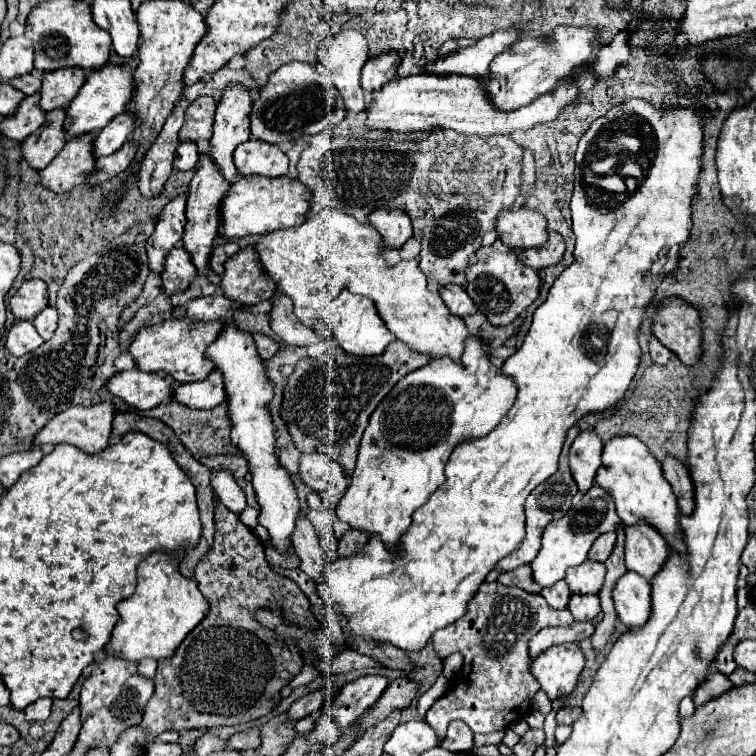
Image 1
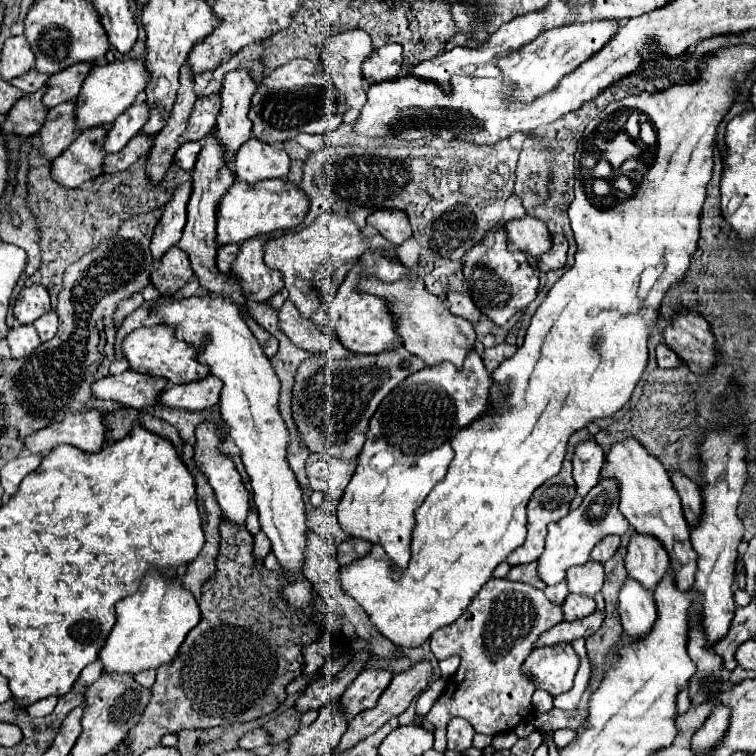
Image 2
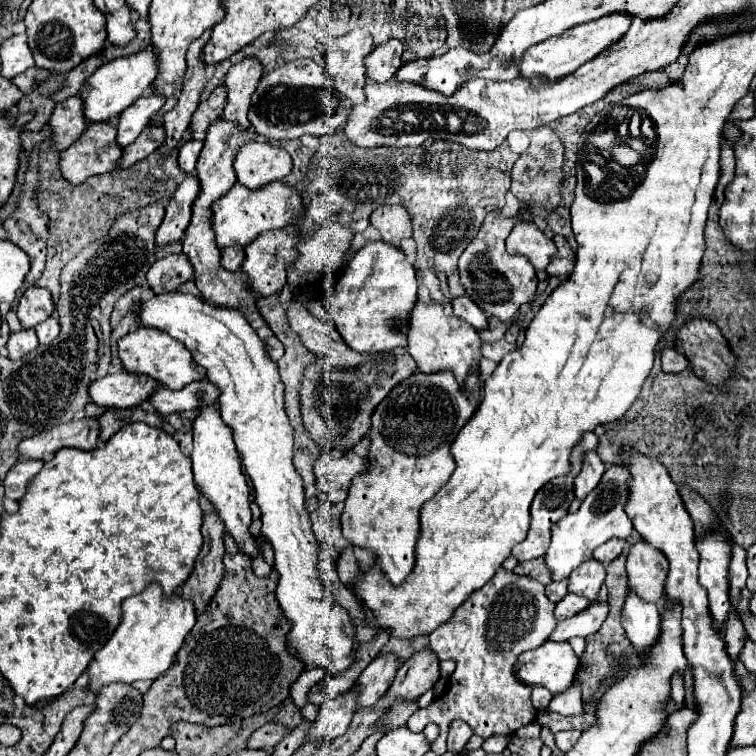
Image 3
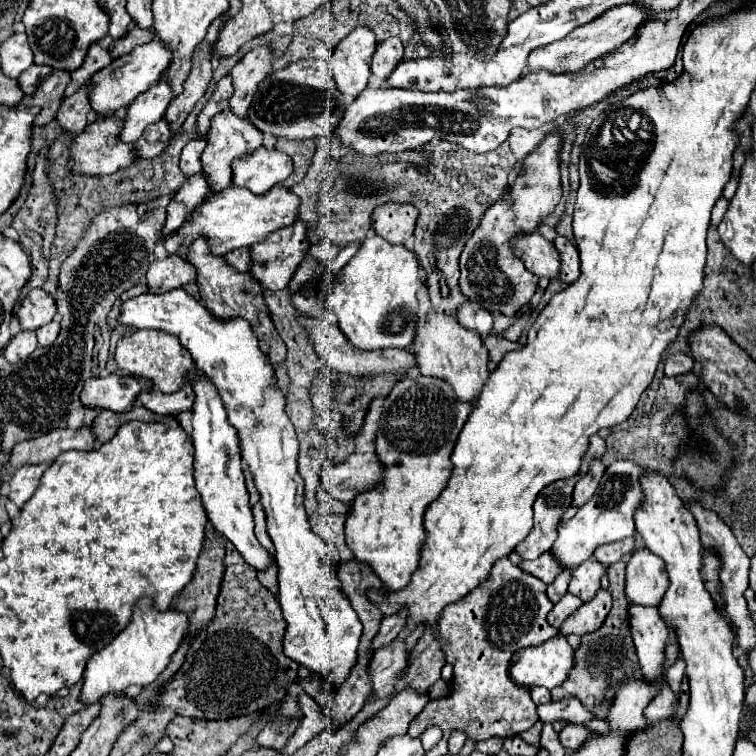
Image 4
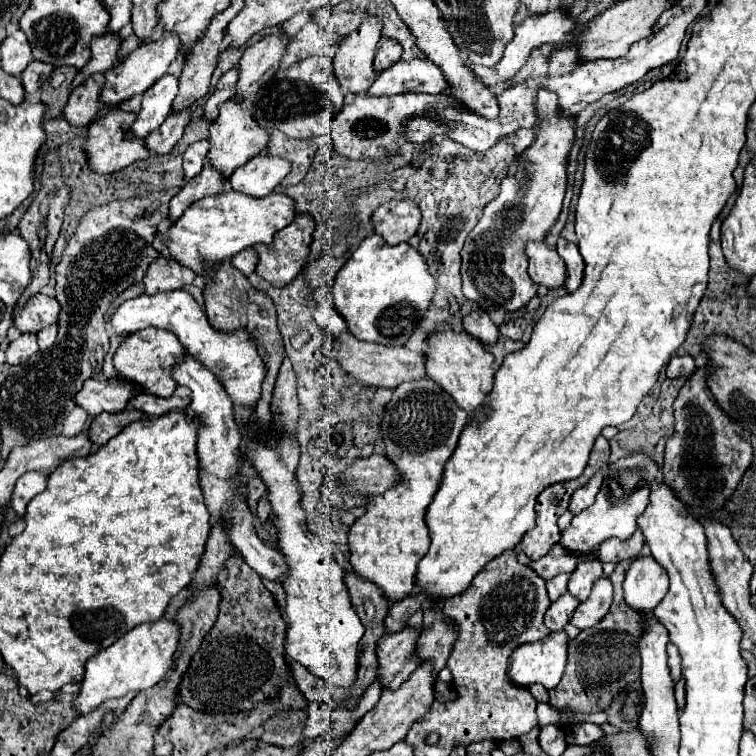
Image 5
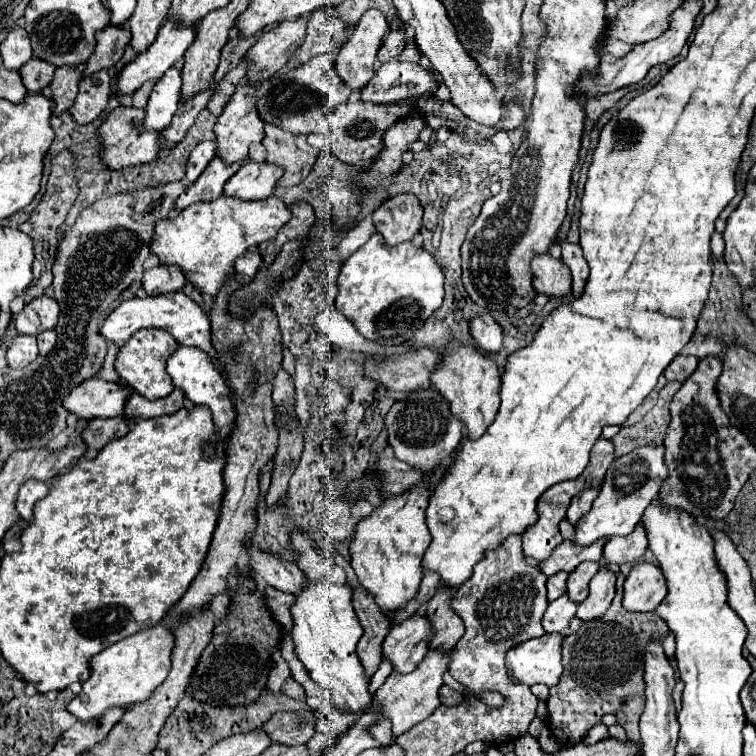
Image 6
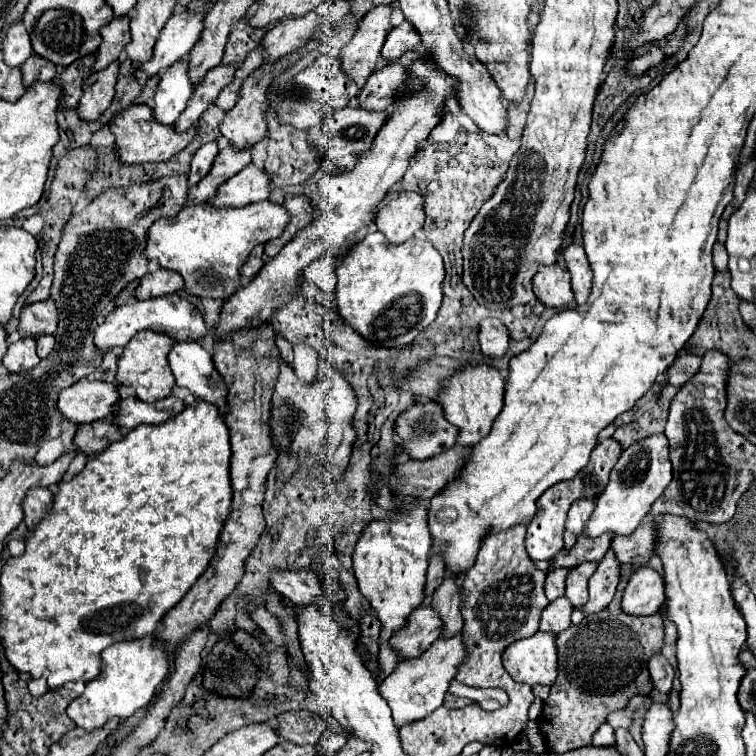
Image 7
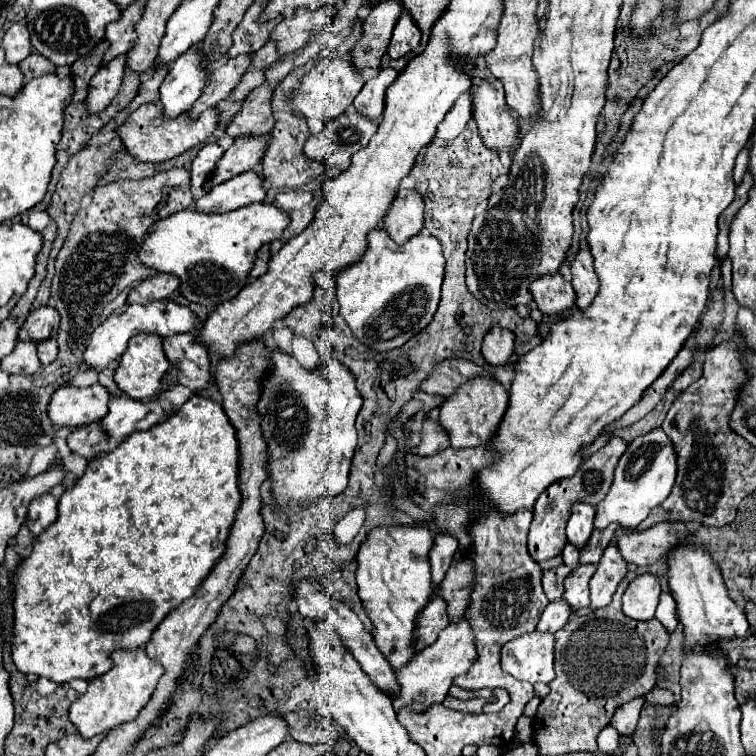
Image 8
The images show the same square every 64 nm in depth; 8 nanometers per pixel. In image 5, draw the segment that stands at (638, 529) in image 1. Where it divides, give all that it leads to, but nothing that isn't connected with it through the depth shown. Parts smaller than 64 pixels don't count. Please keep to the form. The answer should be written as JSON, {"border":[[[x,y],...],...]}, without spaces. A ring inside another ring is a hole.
{"border":[[[638,556],[626,572],[624,598],[634,610],[654,610],[668,592],[668,584],[668,574],[654,556]]]}

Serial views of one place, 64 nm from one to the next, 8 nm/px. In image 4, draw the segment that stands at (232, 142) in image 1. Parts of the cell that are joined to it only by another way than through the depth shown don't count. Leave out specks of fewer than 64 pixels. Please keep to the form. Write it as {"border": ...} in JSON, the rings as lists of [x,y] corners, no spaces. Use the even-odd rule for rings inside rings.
{"border":[[[258,46],[250,50],[232,70],[232,86],[234,94],[230,98],[230,110],[236,116],[246,116],[246,110],[258,90],[260,80],[272,72],[272,48],[268,46]]]}

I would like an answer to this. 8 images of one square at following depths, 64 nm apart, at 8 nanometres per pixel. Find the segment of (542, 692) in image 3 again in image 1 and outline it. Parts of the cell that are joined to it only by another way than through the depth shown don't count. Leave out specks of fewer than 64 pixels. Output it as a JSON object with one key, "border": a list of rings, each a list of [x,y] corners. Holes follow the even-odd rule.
{"border":[[[540,690],[540,692],[532,698],[532,708],[538,710],[538,712],[542,712],[542,714],[548,714],[548,712],[552,710],[552,702],[550,702],[550,698],[546,696],[544,690]]]}

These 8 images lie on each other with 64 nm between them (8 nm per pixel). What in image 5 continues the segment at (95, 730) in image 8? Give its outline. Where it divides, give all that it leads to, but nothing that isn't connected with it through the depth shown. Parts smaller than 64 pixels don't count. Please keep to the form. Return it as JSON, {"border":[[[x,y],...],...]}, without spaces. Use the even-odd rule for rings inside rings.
{"border":[[[160,618],[156,622],[142,622],[116,640],[112,646],[100,650],[86,662],[86,674],[80,684],[80,694],[74,702],[80,714],[92,712],[98,704],[110,698],[128,694],[130,690],[146,690],[154,686],[172,666],[172,656],[176,652],[180,638],[180,624],[176,620]]]}

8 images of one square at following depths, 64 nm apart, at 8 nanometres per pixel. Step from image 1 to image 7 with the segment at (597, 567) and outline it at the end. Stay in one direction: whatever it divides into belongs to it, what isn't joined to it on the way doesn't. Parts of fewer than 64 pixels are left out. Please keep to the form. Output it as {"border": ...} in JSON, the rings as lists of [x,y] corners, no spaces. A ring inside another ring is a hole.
{"border":[[[586,562],[586,564],[578,564],[576,568],[570,570],[568,580],[566,580],[566,598],[576,606],[584,606],[588,600],[588,580],[594,574],[598,564],[594,562]]]}

